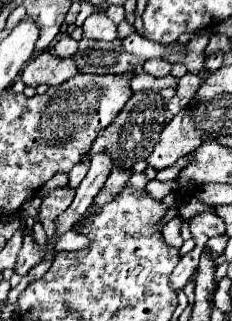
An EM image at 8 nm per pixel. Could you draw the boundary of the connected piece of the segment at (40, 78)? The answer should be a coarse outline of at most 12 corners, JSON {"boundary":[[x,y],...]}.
{"boundary":[[37,54],[23,70],[25,86],[57,86],[77,74],[71,58]]}

